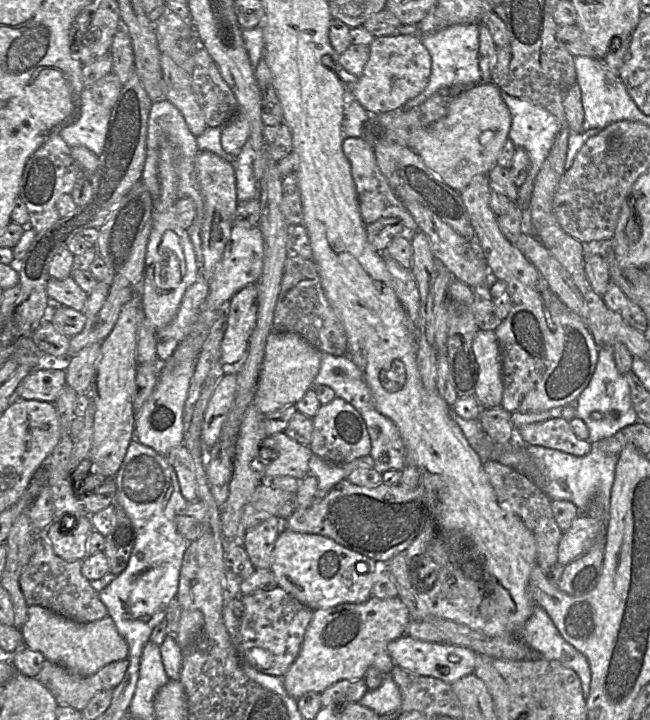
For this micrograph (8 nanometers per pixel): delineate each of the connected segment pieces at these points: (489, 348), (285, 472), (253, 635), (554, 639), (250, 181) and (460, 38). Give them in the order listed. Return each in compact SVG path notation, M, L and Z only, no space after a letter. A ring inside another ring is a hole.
M479 330L472 349L478 364L475 397L482 409L501 405L503 395L500 347L493 330Z
M279 432L264 438L260 447L269 448L275 454L265 469L263 482L276 476L292 476L302 480L309 475L309 460L313 455L310 445L301 444Z
M279 586L273 590L259 590L244 595L242 602L244 613L240 618L239 627L240 658L265 674L283 677L300 652L304 634L314 610L299 602ZM248 652L251 652L252 657L247 655Z
M535 606L518 638L535 654L549 661L558 661L562 666L574 670L581 680L585 699L589 696L591 670L587 658L561 636L542 607Z
M248 139L240 154L234 159L238 202L259 199L259 181L254 176L254 160L255 150Z
M478 23L457 24L433 34L423 35L417 24L402 25L398 34L410 34L420 37L431 57L431 73L425 89L416 97L410 99L401 108L412 109L435 93L450 87L471 87L482 82L479 69L479 25Z

